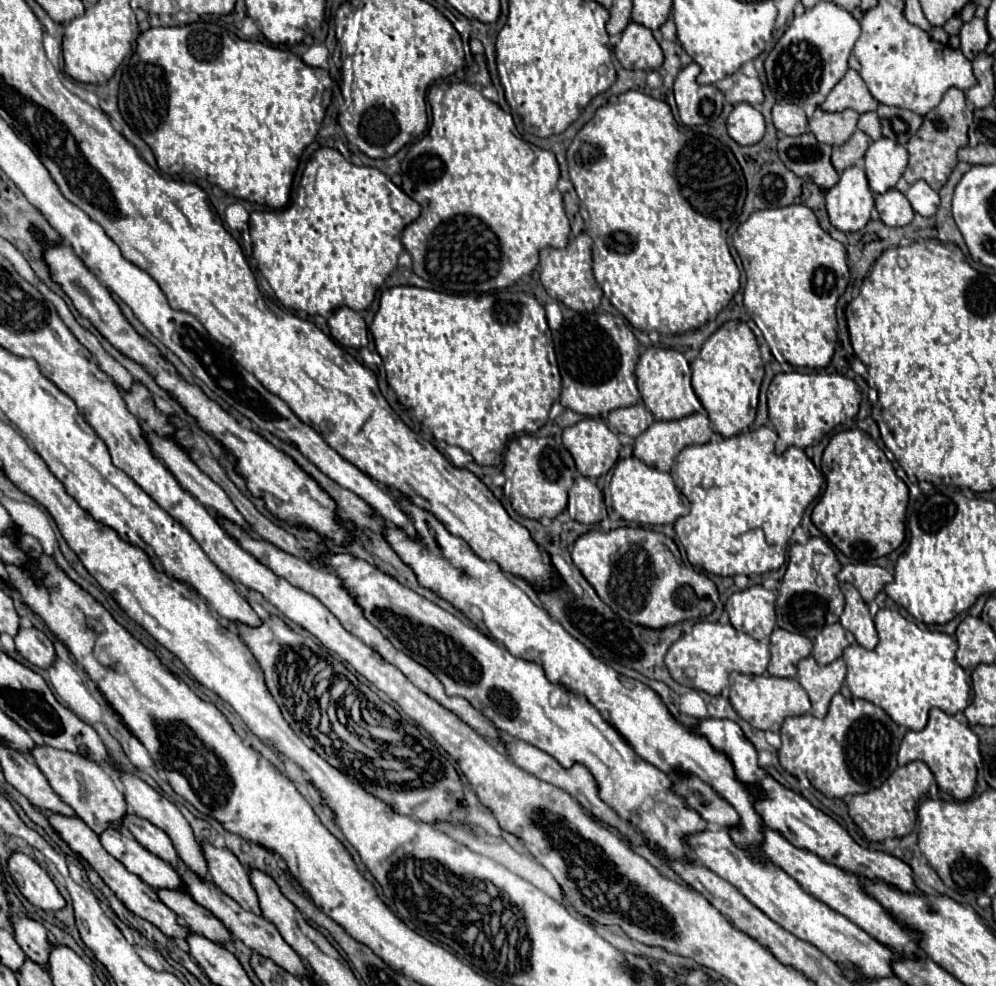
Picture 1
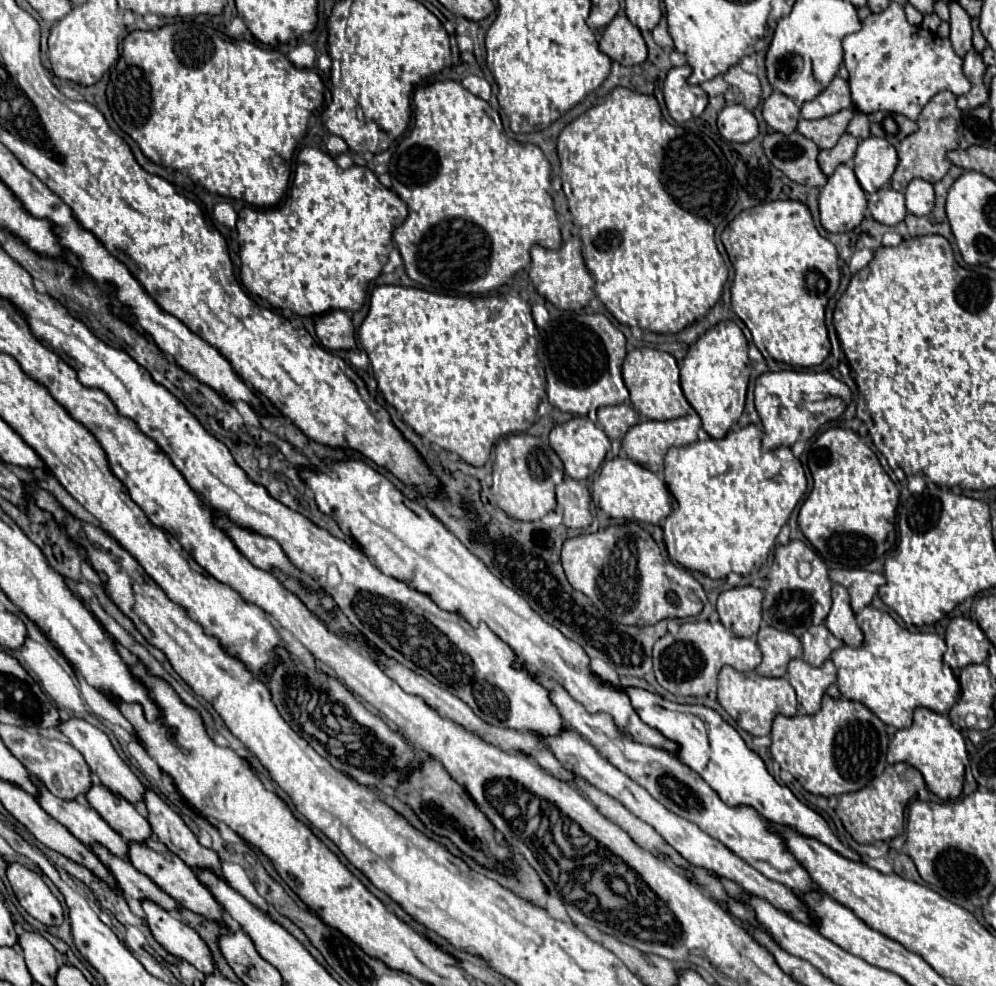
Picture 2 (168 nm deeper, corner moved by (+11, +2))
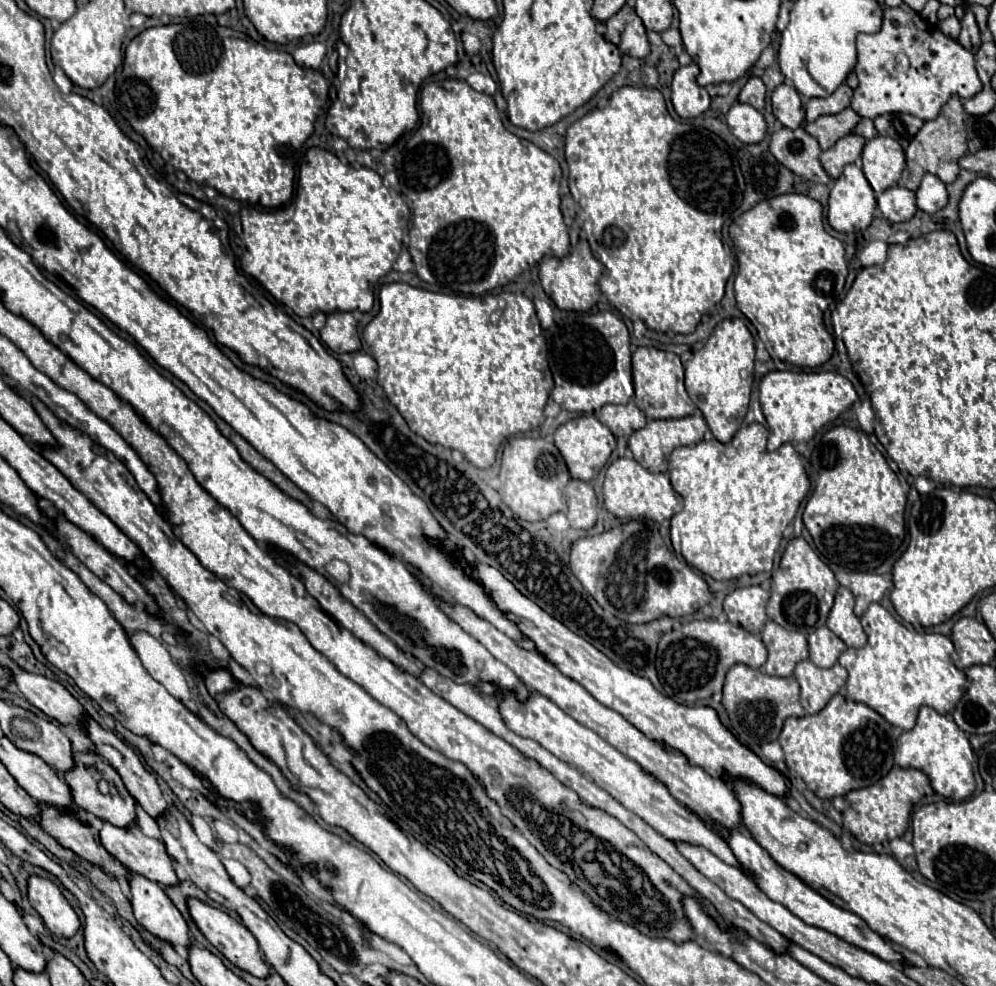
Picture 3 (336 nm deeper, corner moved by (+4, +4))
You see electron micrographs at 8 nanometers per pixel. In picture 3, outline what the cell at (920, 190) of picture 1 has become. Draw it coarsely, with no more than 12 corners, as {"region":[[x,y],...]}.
{"region":[[926,173],[916,191],[918,209],[936,213],[948,203],[946,185]]}

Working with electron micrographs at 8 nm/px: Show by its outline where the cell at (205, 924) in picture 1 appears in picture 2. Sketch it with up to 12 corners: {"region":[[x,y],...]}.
{"region":[[101,845],[91,851],[111,869],[125,897],[153,899],[165,911],[179,903],[131,863]]}

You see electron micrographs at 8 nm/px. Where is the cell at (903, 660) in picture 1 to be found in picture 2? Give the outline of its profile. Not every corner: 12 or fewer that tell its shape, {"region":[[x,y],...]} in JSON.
{"region":[[871,605],[861,647],[833,651],[841,697],[897,729],[949,713],[945,641]]}

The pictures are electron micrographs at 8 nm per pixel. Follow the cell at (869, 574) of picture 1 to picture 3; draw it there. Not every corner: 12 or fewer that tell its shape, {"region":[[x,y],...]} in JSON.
{"region":[[836,573],[856,599],[862,624],[868,605],[879,603],[892,581],[876,573]]}

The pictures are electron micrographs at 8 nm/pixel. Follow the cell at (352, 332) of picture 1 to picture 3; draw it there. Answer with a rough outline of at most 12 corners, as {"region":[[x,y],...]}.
{"region":[[330,313],[320,339],[334,353],[360,351],[352,313]]}

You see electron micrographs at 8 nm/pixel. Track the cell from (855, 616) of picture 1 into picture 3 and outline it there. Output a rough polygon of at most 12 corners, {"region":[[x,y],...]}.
{"region":[[838,589],[826,627],[848,647],[866,645],[854,595]]}

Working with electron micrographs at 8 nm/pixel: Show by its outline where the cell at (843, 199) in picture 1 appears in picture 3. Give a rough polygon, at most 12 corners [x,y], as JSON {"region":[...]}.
{"region":[[846,165],[830,189],[828,223],[842,233],[872,223],[876,197]]}

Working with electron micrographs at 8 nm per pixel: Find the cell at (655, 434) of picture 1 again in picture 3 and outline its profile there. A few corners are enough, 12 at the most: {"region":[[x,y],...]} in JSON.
{"region":[[700,415],[648,421],[628,439],[634,459],[666,473],[676,447],[696,445]]}

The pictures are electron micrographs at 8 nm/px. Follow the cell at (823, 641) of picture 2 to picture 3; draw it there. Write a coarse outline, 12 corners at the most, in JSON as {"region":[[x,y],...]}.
{"region":[[828,627],[808,635],[810,661],[832,667],[846,649]]}

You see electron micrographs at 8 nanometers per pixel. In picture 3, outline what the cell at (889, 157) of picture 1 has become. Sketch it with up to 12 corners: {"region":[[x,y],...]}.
{"region":[[874,137],[862,171],[876,193],[894,187],[906,167],[892,137]]}

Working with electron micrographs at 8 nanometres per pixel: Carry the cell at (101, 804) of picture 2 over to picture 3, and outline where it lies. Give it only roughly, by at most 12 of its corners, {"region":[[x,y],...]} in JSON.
{"region":[[74,751],[64,773],[74,805],[116,827],[136,799],[98,753]]}

